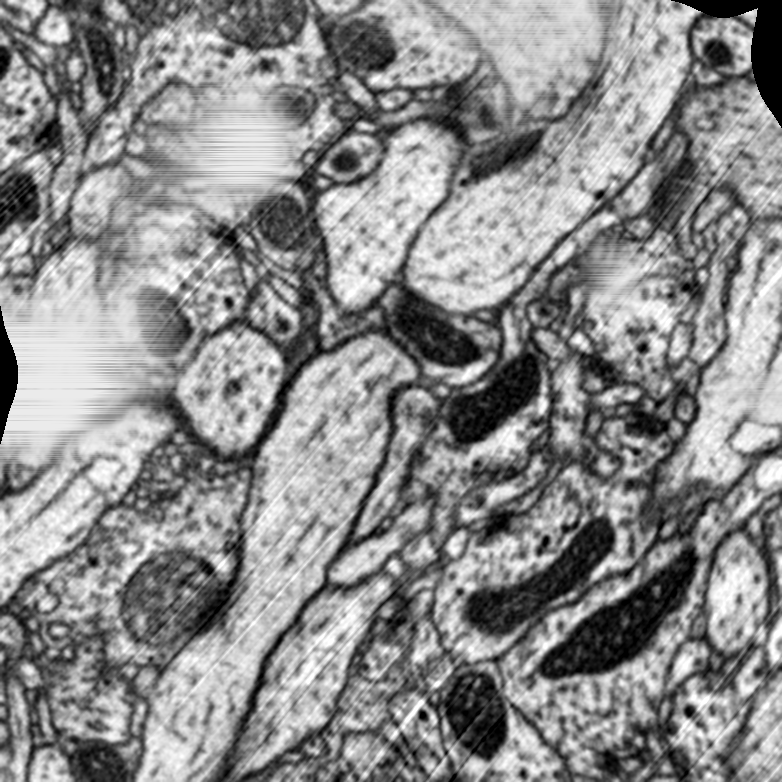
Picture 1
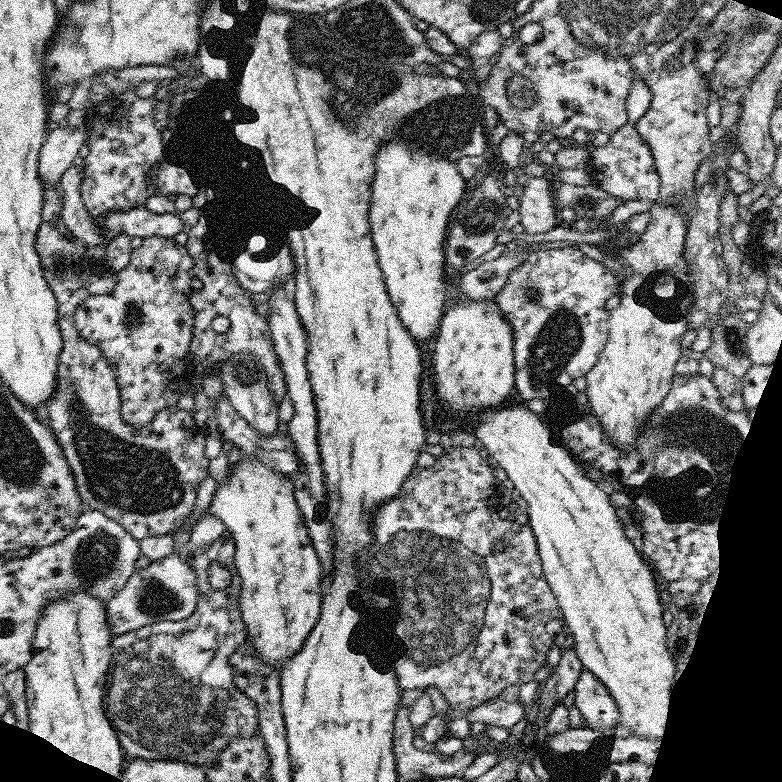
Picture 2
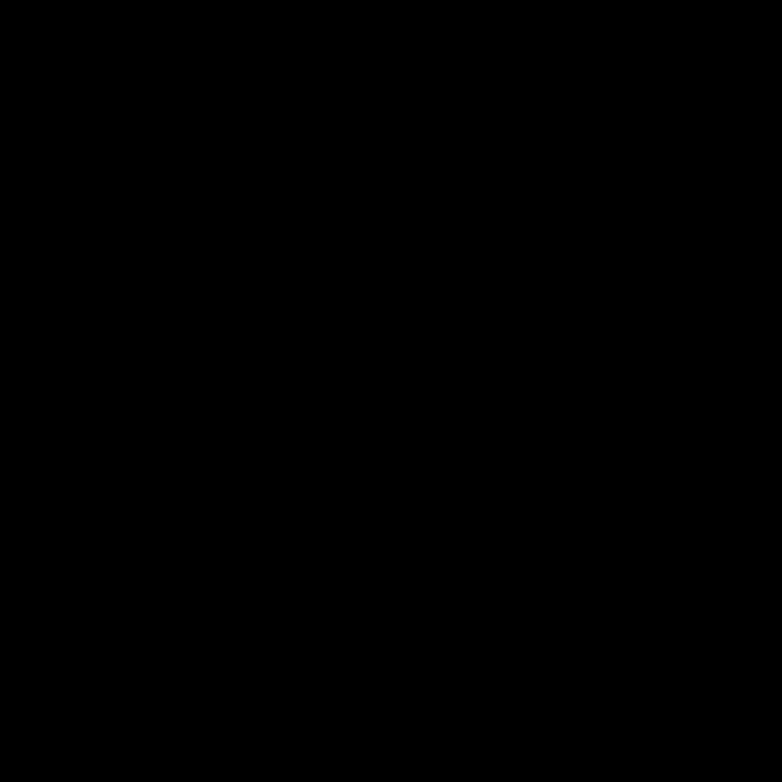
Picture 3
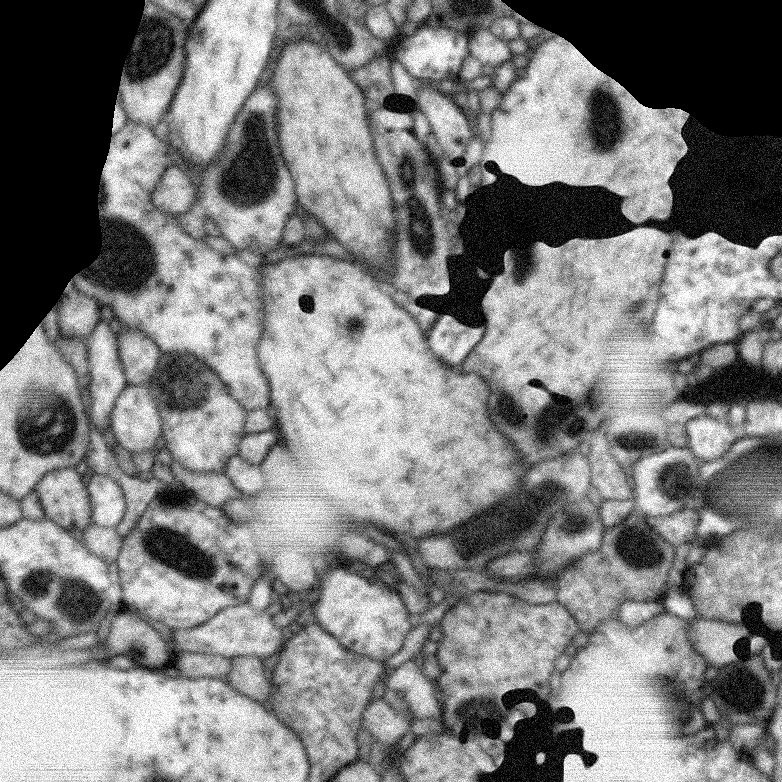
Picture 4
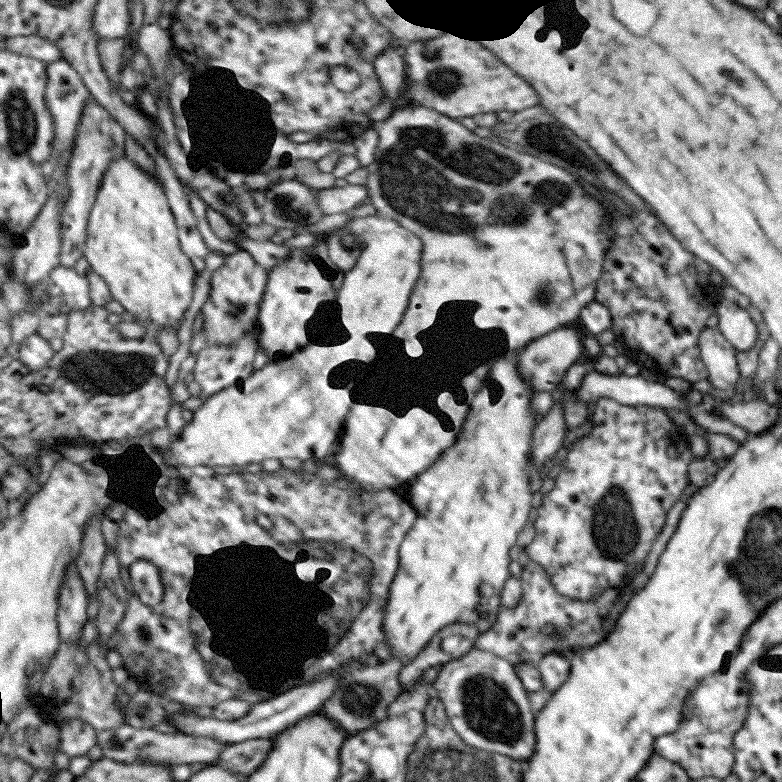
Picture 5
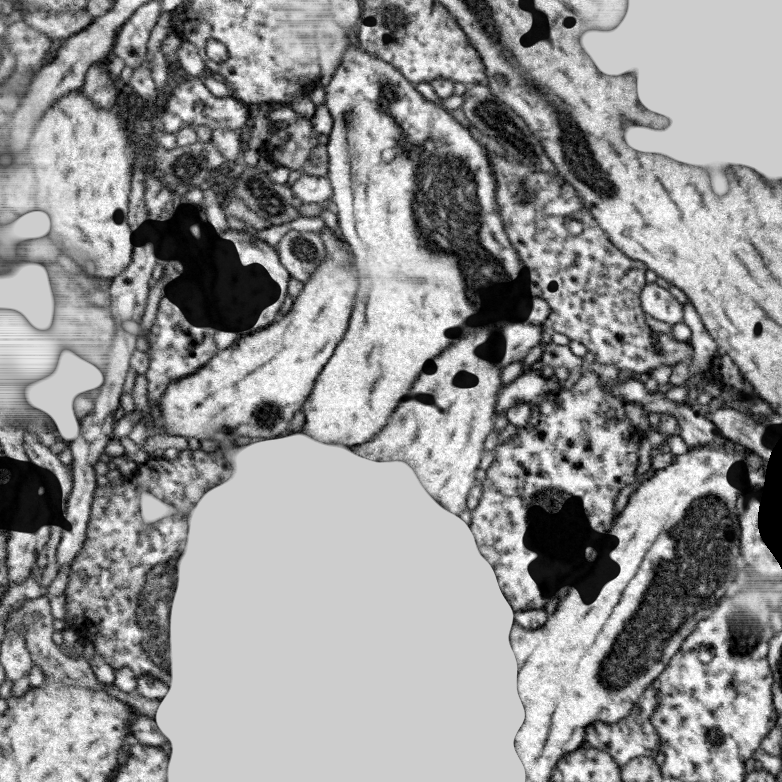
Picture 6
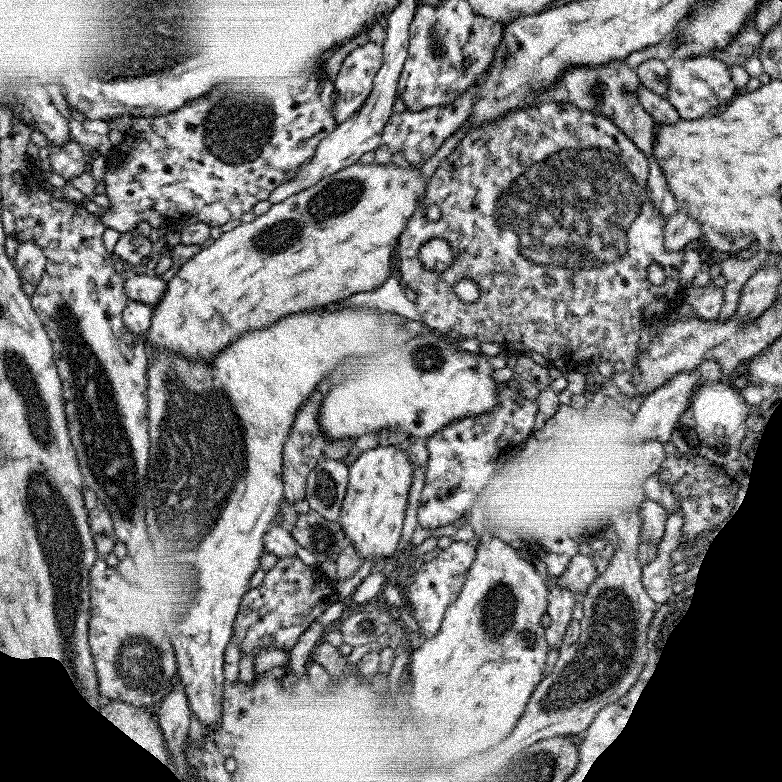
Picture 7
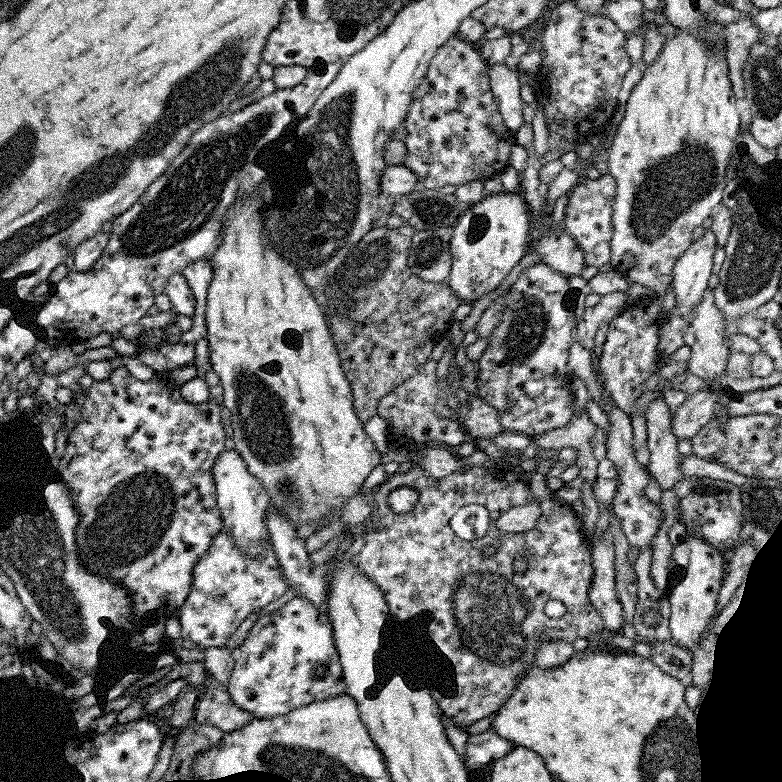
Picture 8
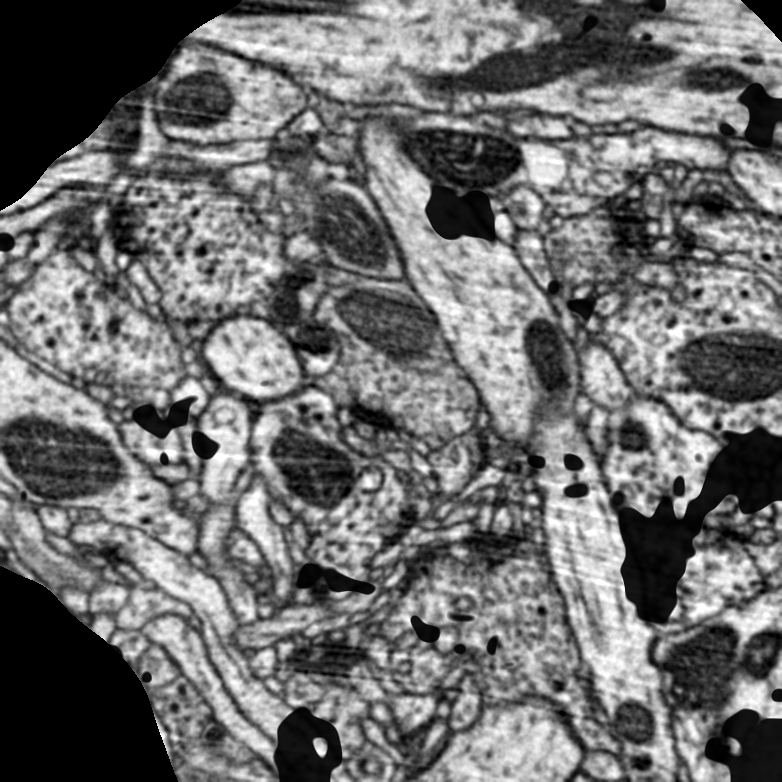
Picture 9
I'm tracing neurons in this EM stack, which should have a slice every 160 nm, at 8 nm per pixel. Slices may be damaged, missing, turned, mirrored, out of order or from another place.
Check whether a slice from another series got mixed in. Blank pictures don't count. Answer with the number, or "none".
4

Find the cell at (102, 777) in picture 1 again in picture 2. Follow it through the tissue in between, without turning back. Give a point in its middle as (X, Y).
(411, 764)

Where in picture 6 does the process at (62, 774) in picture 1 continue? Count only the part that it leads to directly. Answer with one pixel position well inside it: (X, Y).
(149, 774)

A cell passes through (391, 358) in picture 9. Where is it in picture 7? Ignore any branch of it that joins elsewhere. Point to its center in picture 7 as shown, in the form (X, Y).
(306, 442)

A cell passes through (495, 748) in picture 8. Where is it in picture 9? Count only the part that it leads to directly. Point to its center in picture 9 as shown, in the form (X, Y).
(604, 765)

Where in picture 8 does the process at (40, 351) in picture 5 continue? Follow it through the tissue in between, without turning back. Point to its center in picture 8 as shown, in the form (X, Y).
(697, 409)

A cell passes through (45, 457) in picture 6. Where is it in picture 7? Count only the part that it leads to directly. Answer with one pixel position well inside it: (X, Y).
(592, 671)

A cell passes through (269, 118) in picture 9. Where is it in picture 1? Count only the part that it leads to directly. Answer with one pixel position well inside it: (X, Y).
(400, 44)

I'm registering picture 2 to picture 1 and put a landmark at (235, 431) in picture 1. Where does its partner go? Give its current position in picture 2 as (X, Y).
(451, 424)

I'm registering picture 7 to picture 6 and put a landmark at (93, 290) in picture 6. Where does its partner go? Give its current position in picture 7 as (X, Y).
(528, 540)

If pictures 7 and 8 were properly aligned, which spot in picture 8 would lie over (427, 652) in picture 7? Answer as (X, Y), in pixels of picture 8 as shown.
(616, 157)

